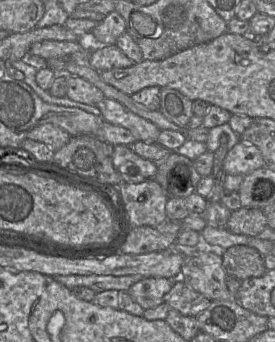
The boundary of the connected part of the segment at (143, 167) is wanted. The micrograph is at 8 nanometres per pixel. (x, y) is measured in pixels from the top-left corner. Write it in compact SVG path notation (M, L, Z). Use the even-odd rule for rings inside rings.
M126 145L114 146L113 166L124 183L154 179L158 170L157 163L139 156Z

